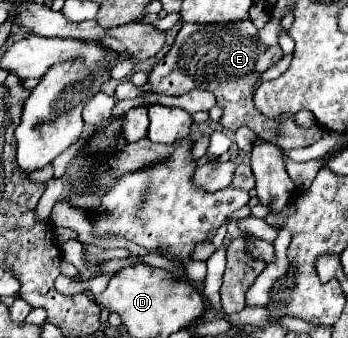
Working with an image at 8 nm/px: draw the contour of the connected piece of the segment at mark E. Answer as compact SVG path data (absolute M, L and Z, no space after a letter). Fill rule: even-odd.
M249 19L213 25L183 23L169 53L159 63L155 63L153 71L149 73L149 81L143 91L151 91L157 95L185 95L191 89L207 89L217 97L217 105L223 109L219 123L225 129L237 131L239 127L249 127L257 135L257 139L273 139L283 151L307 147L321 139L321 131L317 127L301 129L295 125L293 119L281 125L269 119L265 121L251 101L251 91L253 85L259 81L259 75L275 65L281 55L281 47L267 49L259 43L257 29L251 25Z

